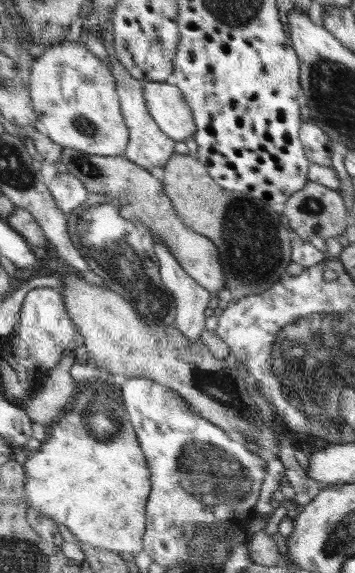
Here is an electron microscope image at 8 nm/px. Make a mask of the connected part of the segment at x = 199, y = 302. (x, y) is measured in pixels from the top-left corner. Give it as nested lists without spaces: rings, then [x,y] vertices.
[[[153,239],[153,248],[156,254],[158,264],[158,273],[161,278],[161,282],[164,287],[170,293],[174,299],[176,299],[176,319],[173,325],[189,340],[189,342],[198,342],[201,338],[202,331],[205,329],[206,308],[209,306],[209,301],[211,300],[213,293],[200,287],[193,278],[190,278],[184,270],[178,264],[178,261],[172,257],[168,247],[162,243],[162,241],[156,241]]]

